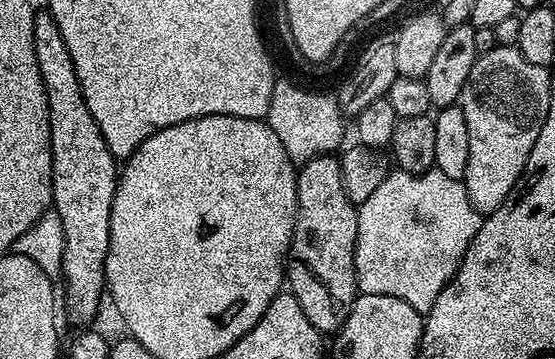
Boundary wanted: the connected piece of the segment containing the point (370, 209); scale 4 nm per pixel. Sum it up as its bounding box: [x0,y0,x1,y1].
[356,167,482,314]

